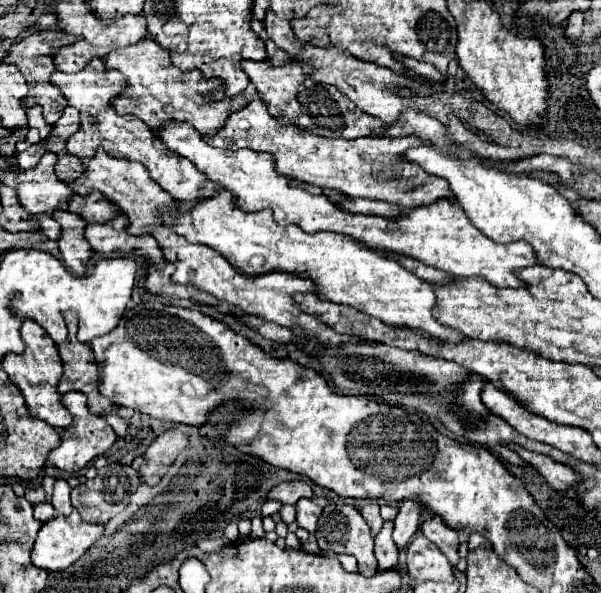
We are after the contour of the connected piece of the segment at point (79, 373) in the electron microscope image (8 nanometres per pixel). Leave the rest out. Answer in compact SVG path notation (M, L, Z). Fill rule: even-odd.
M65 315L65 323L69 329L69 337L67 337L67 341L57 345L61 361L63 361L63 375L61 375L57 389L59 389L59 393L67 393L67 391L85 393L89 411L95 415L105 415L113 407L113 403L107 401L105 397L101 397L101 393L97 389L99 371L97 371L91 347L89 347L89 343L81 343L75 337L75 329L79 327L75 317Z

